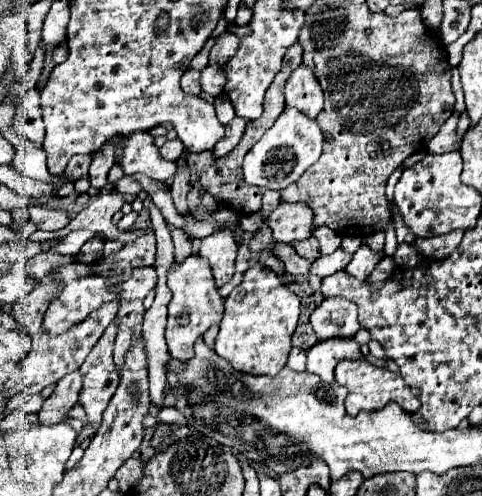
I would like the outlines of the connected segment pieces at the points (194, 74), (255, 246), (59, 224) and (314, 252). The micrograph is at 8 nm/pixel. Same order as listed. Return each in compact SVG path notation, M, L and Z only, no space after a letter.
M185 71L183 77L181 77L181 89L185 93L193 93L197 95L201 91L201 85L199 85L199 71Z
M263 223L261 229L255 231L255 235L251 235L249 251L251 253L261 253L261 251L265 251L269 247L269 243L271 243L271 229L267 227L267 223Z
M39 205L39 207L31 207L31 221L35 223L37 229L59 231L69 223L69 215L65 211L49 209L47 205Z
M309 237L309 239L305 239L305 241L295 241L293 247L295 247L295 251L299 253L299 257L309 259L309 261L317 261L317 257L321 255L321 251L319 251L319 241L317 241L315 237Z

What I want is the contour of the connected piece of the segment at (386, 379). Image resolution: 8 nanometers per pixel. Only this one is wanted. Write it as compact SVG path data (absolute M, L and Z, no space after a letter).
M365 359L359 361L343 361L335 367L335 381L343 387L347 387L349 395L345 399L345 409L351 417L355 417L359 411L377 411L383 409L389 401L397 401L405 411L417 413L419 411L419 399L407 389L403 377L399 373L391 373L383 367L377 367Z

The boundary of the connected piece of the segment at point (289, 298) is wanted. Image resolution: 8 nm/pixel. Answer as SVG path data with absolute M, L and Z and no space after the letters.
M257 263L243 273L243 281L225 299L225 313L221 319L221 331L215 339L215 353L227 359L235 371L275 377L285 367L297 319L299 297L287 289L287 285L283 285L269 267Z

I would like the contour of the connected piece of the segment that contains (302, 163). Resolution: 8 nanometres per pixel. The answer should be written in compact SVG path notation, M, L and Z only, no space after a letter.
M285 109L275 121L275 125L269 131L265 131L261 141L255 143L245 155L243 179L249 185L281 191L293 181L297 181L307 171L307 167L311 167L319 159L323 141L323 133L313 119L305 117L297 109Z

